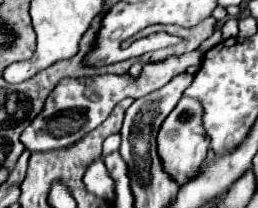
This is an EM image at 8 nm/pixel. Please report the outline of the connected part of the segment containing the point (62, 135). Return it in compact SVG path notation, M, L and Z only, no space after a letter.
M198 50L182 54L180 58L166 58L164 62L150 62L144 64L144 70L140 74L138 80L130 78L128 74L124 76L96 76L96 78L64 78L60 80L60 84L56 86L56 90L52 90L52 94L48 96L48 102L44 106L44 110L34 118L34 122L22 132L22 142L28 146L28 150L58 150L58 148L66 148L66 144L74 144L78 142L84 134L92 132L96 126L100 126L112 112L112 108L124 100L124 98L142 98L158 88L162 88L164 84L168 84L168 80L172 80L174 76L186 72L190 66L200 66L202 62L202 54Z

